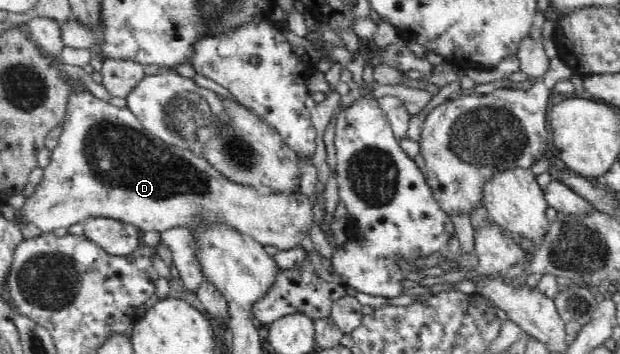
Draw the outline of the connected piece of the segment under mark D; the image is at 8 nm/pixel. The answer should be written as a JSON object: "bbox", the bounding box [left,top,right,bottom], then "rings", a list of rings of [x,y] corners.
{"bbox":[20,16,311,250],"rings":[[[50,16],[32,18],[28,22],[34,43],[49,58],[49,65],[63,84],[67,85],[67,104],[63,122],[63,132],[58,146],[52,149],[50,163],[44,167],[42,181],[35,192],[26,198],[26,204],[20,212],[42,232],[52,233],[57,228],[69,228],[72,224],[83,223],[91,217],[111,217],[121,222],[136,226],[138,229],[169,230],[169,228],[185,226],[199,229],[215,229],[227,226],[227,229],[255,239],[262,245],[273,245],[279,250],[287,250],[300,242],[298,233],[311,228],[311,200],[306,194],[271,193],[259,194],[253,185],[235,182],[217,170],[206,158],[197,157],[189,150],[167,145],[150,134],[139,122],[129,108],[119,108],[111,102],[103,101],[93,95],[83,82],[59,70],[63,49],[67,48],[62,37],[59,21]]]}

